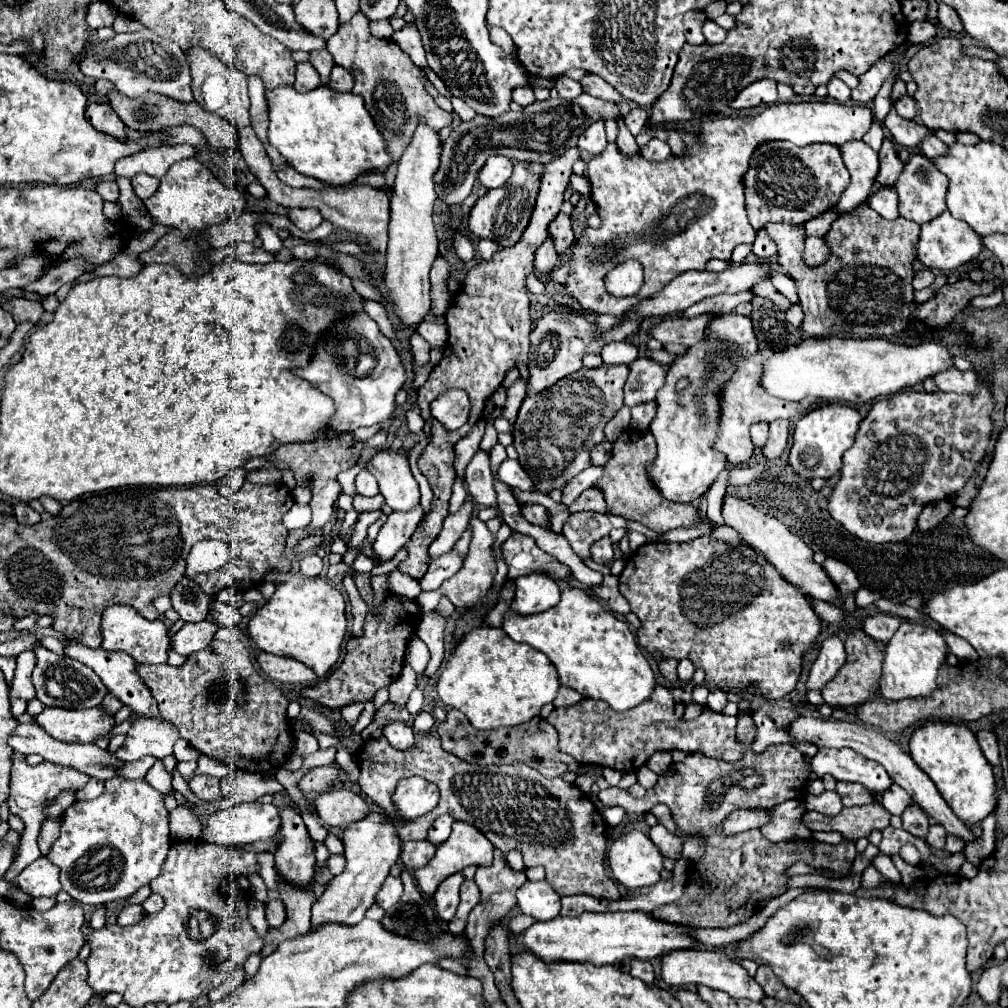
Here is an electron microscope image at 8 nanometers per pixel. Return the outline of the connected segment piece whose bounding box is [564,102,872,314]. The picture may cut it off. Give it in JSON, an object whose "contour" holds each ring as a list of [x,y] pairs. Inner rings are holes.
{"contour":[[[776,102],[776,104],[772,104],[772,106],[768,106],[768,108],[764,108],[760,114],[756,114],[756,116],[738,116],[738,118],[716,118],[716,120],[708,120],[708,122],[704,122],[702,126],[700,126],[700,132],[698,132],[698,136],[692,136],[692,134],[684,134],[682,136],[682,140],[684,140],[684,144],[686,144],[686,148],[688,148],[688,154],[682,154],[682,156],[670,156],[668,160],[664,160],[664,162],[652,162],[652,160],[646,160],[644,156],[632,156],[632,158],[628,158],[628,156],[624,156],[618,148],[616,148],[616,144],[612,142],[612,144],[608,144],[608,148],[600,154],[600,156],[594,156],[594,158],[590,158],[590,162],[588,162],[588,180],[590,180],[590,188],[592,188],[592,194],[590,194],[590,198],[592,198],[592,202],[596,204],[596,208],[598,208],[598,216],[600,216],[600,220],[602,220],[602,224],[600,224],[600,228],[584,228],[584,232],[574,240],[574,244],[572,244],[572,248],[568,250],[568,266],[570,266],[570,272],[568,272],[568,280],[566,280],[566,284],[564,284],[564,288],[566,288],[566,292],[572,296],[572,298],[576,298],[578,300],[578,304],[580,304],[580,308],[582,310],[586,310],[586,312],[592,312],[592,314],[604,314],[604,312],[610,312],[610,314],[622,314],[622,312],[626,312],[628,308],[632,308],[634,304],[638,304],[640,300],[644,300],[644,298],[648,298],[648,296],[652,296],[654,292],[660,292],[674,276],[678,276],[678,274],[682,274],[682,272],[688,272],[688,270],[704,270],[706,268],[706,262],[708,260],[712,260],[712,258],[720,258],[720,260],[730,260],[730,254],[732,254],[732,250],[738,246],[738,244],[752,244],[754,242],[754,238],[756,238],[756,230],[750,226],[750,222],[748,222],[748,218],[746,218],[746,210],[744,210],[744,188],[742,188],[742,178],[744,178],[744,172],[748,172],[748,160],[750,160],[750,156],[752,156],[752,150],[756,150],[760,144],[766,144],[766,142],[774,142],[774,140],[788,140],[788,142],[792,142],[792,144],[796,144],[796,146],[808,146],[808,144],[816,144],[816,142],[824,142],[824,144],[836,144],[836,146],[840,146],[840,144],[844,144],[844,142],[848,142],[848,140],[862,140],[862,136],[870,130],[870,126],[872,126],[872,110],[870,108],[866,108],[866,106],[842,106],[842,104],[838,104],[838,102]],[[622,260],[638,260],[640,264],[642,264],[642,268],[644,268],[644,284],[642,284],[642,288],[640,288],[640,292],[636,294],[636,296],[632,296],[632,298],[614,298],[612,294],[608,294],[608,290],[604,288],[604,276],[608,274],[608,268],[614,268],[616,264],[620,264]]]}

